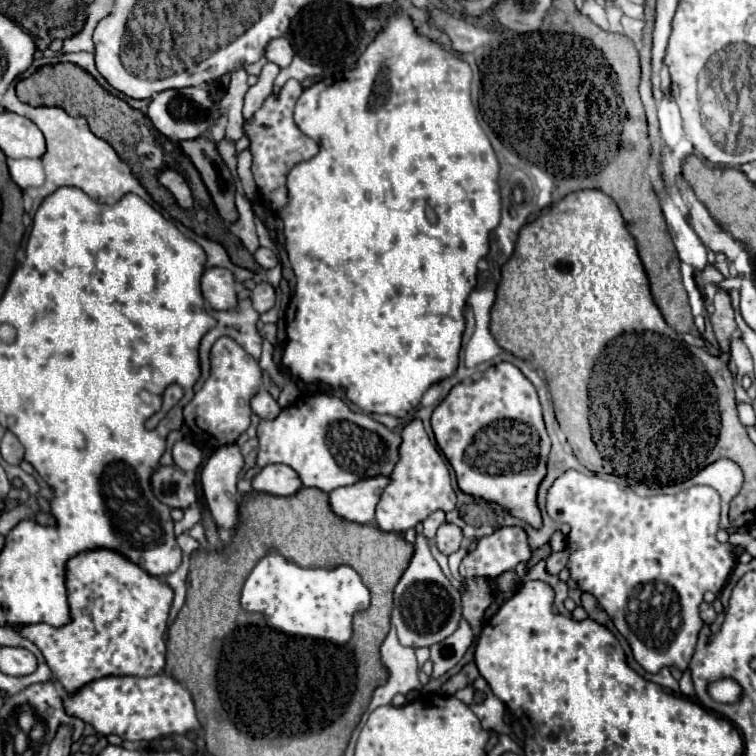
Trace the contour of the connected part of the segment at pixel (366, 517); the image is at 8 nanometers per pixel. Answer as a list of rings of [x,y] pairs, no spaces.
[[[377,474],[363,478],[351,486],[337,488],[329,494],[331,508],[337,516],[345,520],[369,524],[375,520],[375,506],[379,504],[379,498],[389,482],[391,482],[389,476]]]

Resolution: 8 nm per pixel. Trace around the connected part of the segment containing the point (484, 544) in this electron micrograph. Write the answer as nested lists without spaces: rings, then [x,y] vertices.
[[[521,526],[499,528],[491,536],[477,542],[477,548],[469,552],[459,574],[463,578],[497,578],[501,572],[513,570],[517,564],[531,558],[529,536]]]

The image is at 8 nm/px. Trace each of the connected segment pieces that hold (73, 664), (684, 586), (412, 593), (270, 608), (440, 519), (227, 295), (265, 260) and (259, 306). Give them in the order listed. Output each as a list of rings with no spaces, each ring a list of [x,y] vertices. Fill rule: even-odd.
[[[109,548],[85,550],[75,554],[67,560],[65,566],[65,586],[67,586],[67,600],[71,610],[71,620],[61,626],[53,628],[45,622],[39,624],[23,624],[11,626],[15,632],[31,640],[45,656],[53,676],[61,682],[61,686],[75,694],[85,684],[105,678],[105,676],[155,676],[165,666],[165,640],[163,634],[167,630],[167,616],[173,602],[171,586],[157,576],[151,576],[141,566],[131,562],[119,552]]]
[[[567,470],[547,492],[547,514],[555,522],[567,522],[571,526],[567,536],[567,544],[573,550],[567,564],[571,578],[577,580],[581,590],[591,592],[599,600],[617,630],[627,638],[635,660],[653,674],[663,666],[685,670],[703,626],[699,616],[703,594],[707,590],[715,594],[721,592],[735,564],[733,546],[721,544],[715,538],[719,524],[719,494],[709,486],[691,486],[673,496],[641,498],[631,488],[617,482]]]
[[[417,530],[415,554],[411,558],[411,564],[403,572],[399,584],[395,586],[393,598],[395,602],[391,624],[395,624],[397,636],[403,646],[419,648],[441,642],[443,638],[455,632],[461,620],[461,592],[443,576],[439,564],[435,562],[435,558],[427,548],[427,540],[421,536],[421,530]]]
[[[269,550],[253,568],[249,578],[245,580],[243,592],[241,592],[241,606],[247,612],[263,614],[263,620],[293,636],[309,636],[309,638],[321,638],[335,644],[347,644],[353,636],[353,616],[359,610],[367,610],[371,602],[371,594],[367,586],[361,582],[361,576],[347,564],[335,566],[335,568],[301,568],[295,562],[283,558],[277,550]]]
[[[437,510],[437,512],[433,512],[425,522],[423,522],[423,536],[425,538],[435,538],[435,532],[437,532],[437,528],[441,526],[445,522],[445,512],[443,510]]]
[[[207,268],[201,278],[203,298],[215,310],[237,310],[239,300],[235,292],[235,276],[227,268]]]
[[[259,248],[259,250],[255,252],[255,260],[257,260],[263,268],[273,268],[273,266],[279,264],[279,260],[275,258],[275,254],[273,254],[269,248]]]
[[[259,282],[255,288],[253,288],[253,294],[251,294],[251,300],[253,300],[253,308],[261,314],[261,312],[267,312],[269,308],[273,308],[275,304],[275,290],[269,282]]]

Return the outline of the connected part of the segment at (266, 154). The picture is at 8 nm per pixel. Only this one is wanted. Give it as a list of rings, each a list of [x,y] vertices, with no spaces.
[[[289,80],[279,90],[279,94],[271,94],[263,102],[263,106],[253,114],[253,118],[247,120],[243,126],[243,132],[249,138],[249,150],[253,156],[251,172],[253,172],[255,184],[263,196],[263,204],[273,212],[279,212],[287,206],[287,198],[289,198],[287,196],[287,174],[289,174],[289,170],[295,164],[309,160],[319,152],[319,144],[313,138],[305,136],[293,122],[293,108],[295,108],[295,102],[301,96],[301,92],[303,92],[303,86],[297,80]]]

